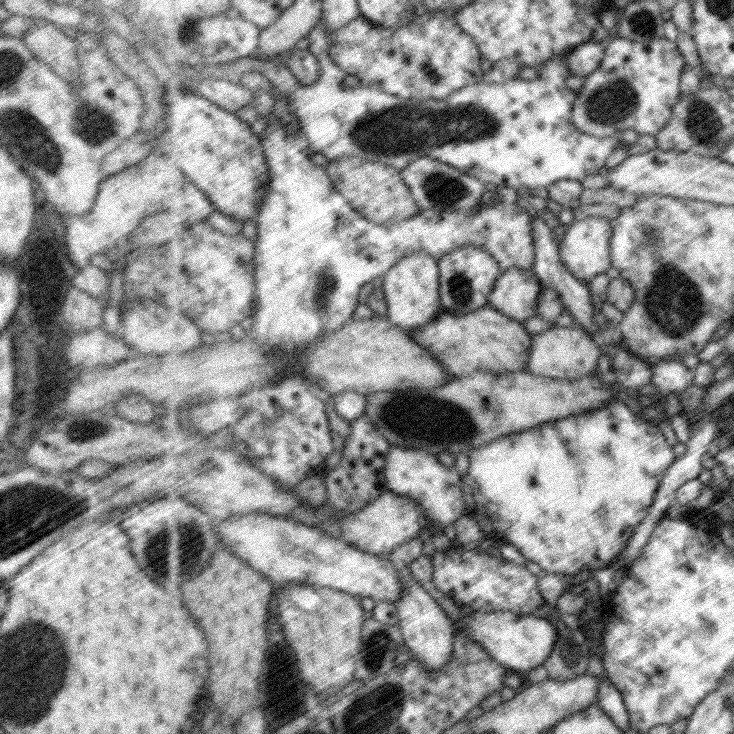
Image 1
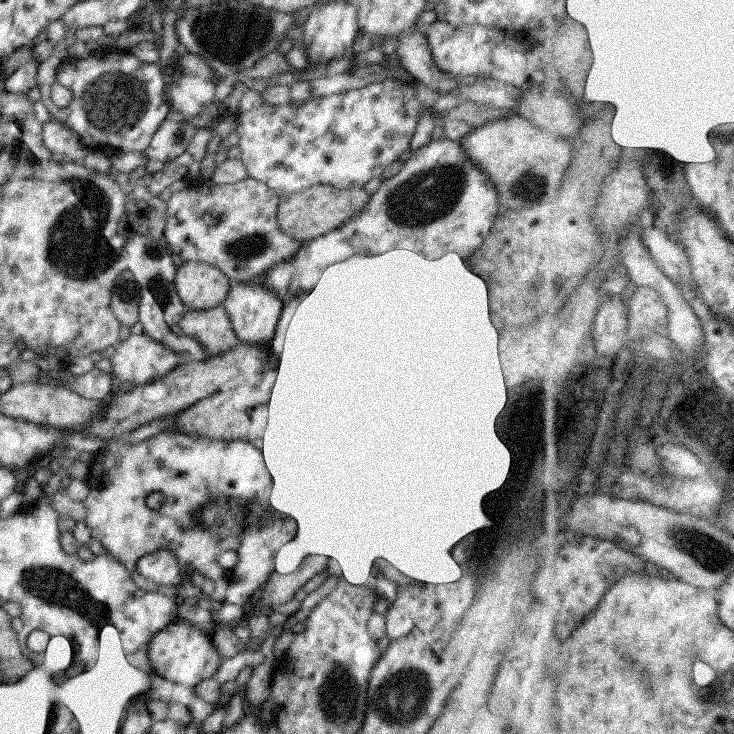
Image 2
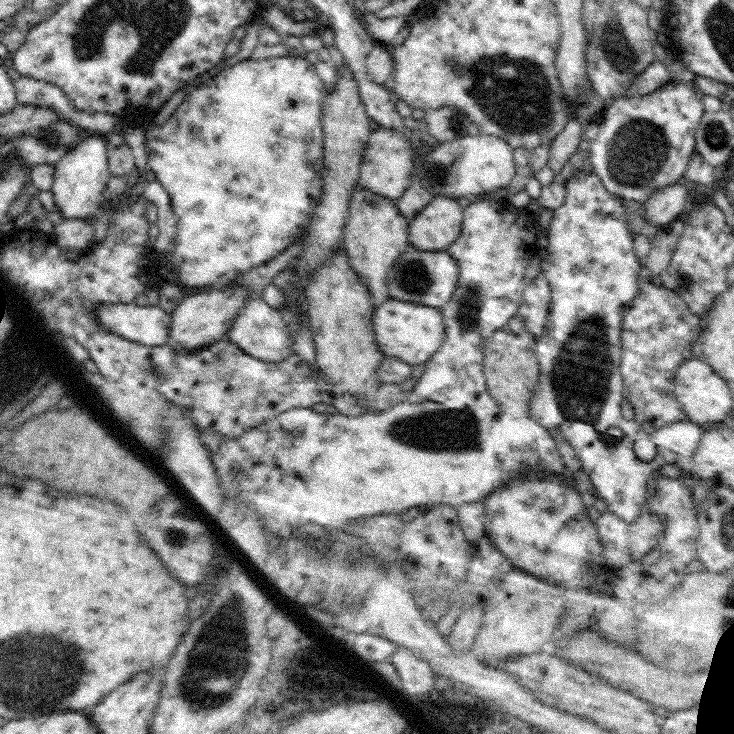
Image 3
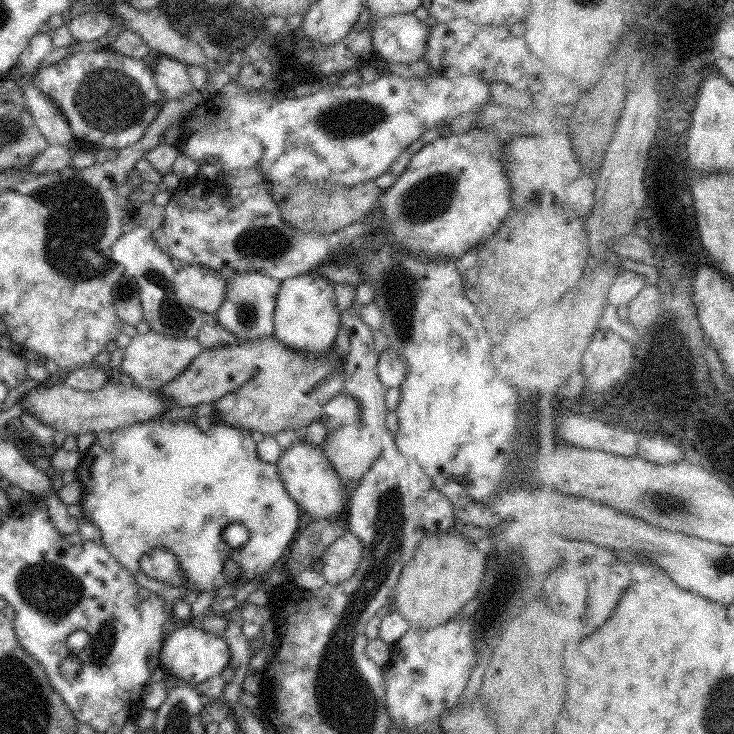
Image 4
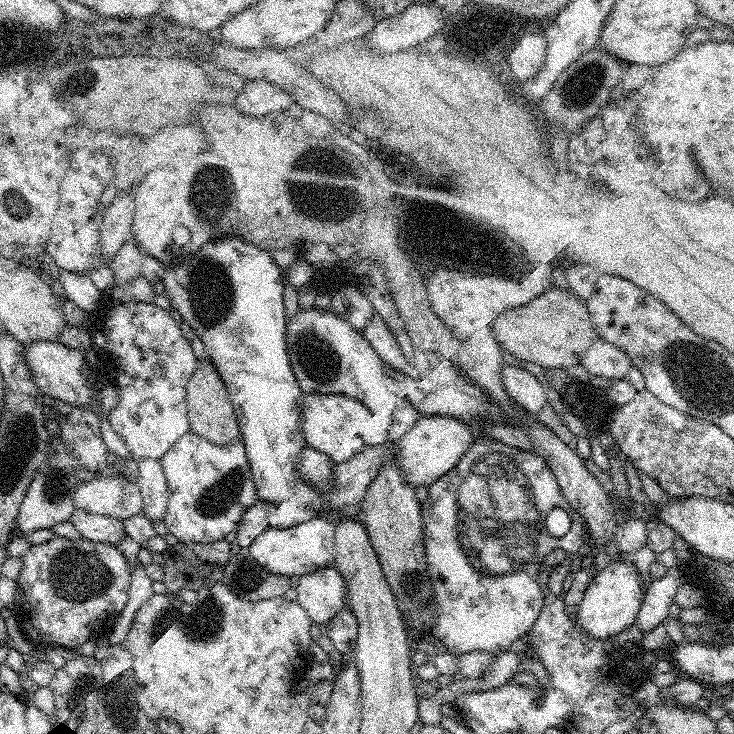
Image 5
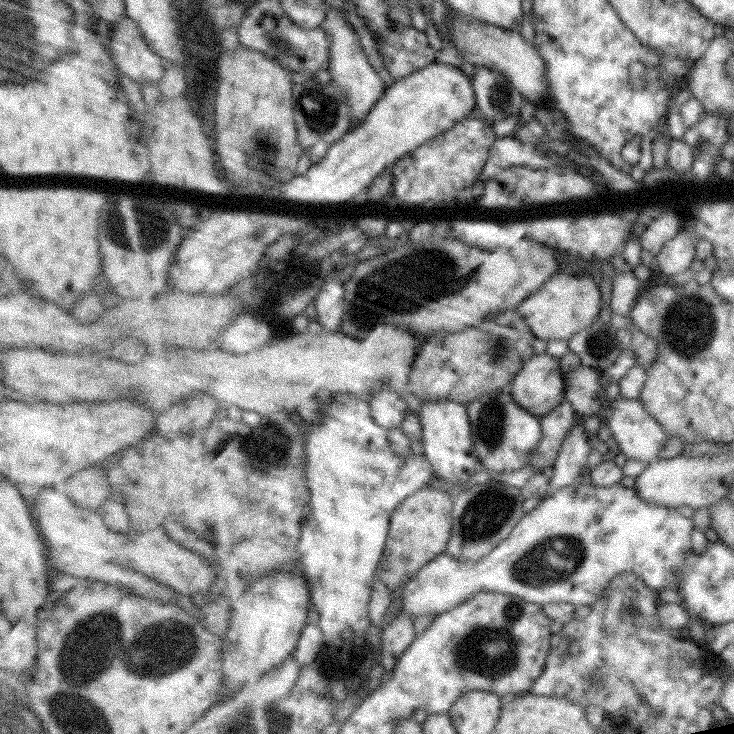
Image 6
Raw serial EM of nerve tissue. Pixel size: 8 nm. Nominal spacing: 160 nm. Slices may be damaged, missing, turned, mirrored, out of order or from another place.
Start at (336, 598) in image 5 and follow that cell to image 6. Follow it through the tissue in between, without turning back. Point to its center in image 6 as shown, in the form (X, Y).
(560, 309)

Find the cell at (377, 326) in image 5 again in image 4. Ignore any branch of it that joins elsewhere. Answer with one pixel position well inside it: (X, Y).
(352, 450)

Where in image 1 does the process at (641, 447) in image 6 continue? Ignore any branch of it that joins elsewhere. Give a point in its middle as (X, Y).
(585, 250)

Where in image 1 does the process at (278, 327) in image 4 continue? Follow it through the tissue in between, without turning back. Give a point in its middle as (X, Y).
(412, 288)

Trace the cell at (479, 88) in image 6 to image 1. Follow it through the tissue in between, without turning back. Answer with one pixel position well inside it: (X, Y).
(570, 658)

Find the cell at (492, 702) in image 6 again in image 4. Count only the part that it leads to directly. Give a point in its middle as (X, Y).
(328, 20)

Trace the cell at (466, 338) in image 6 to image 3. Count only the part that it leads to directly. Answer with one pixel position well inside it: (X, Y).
(374, 234)

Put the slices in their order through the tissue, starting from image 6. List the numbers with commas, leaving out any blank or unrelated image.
6, 1, 3, 4, 2, 5

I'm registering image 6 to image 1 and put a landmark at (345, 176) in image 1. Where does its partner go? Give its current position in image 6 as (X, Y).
(398, 544)

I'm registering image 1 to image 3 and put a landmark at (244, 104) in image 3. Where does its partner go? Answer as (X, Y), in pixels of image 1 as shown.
(617, 499)

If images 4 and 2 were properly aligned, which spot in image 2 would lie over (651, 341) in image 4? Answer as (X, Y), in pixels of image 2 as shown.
(654, 337)

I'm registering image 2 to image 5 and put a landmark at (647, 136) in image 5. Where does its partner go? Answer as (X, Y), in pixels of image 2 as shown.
(642, 607)

